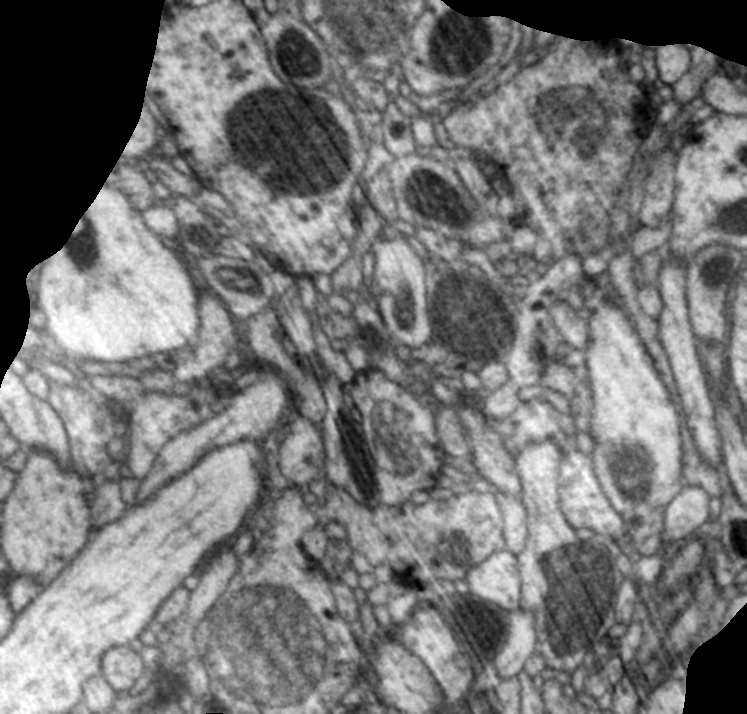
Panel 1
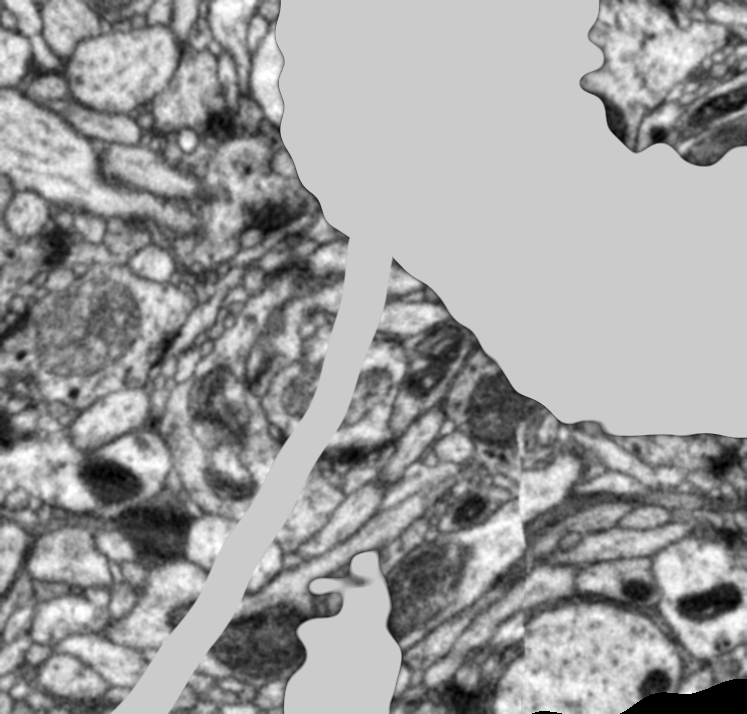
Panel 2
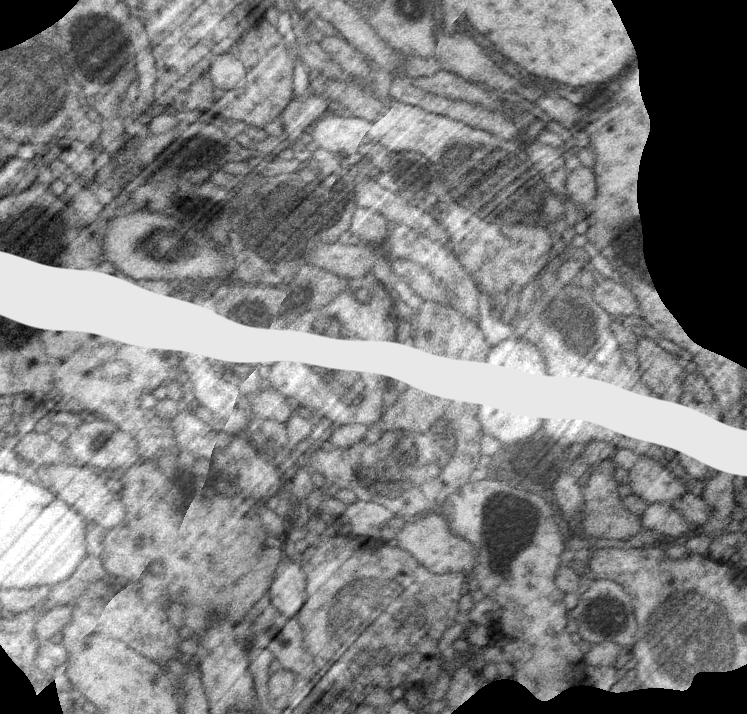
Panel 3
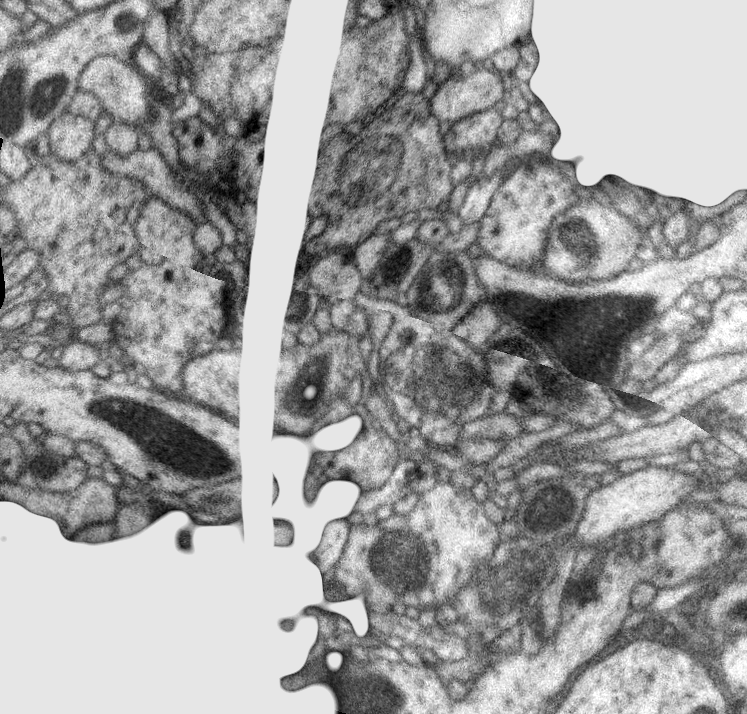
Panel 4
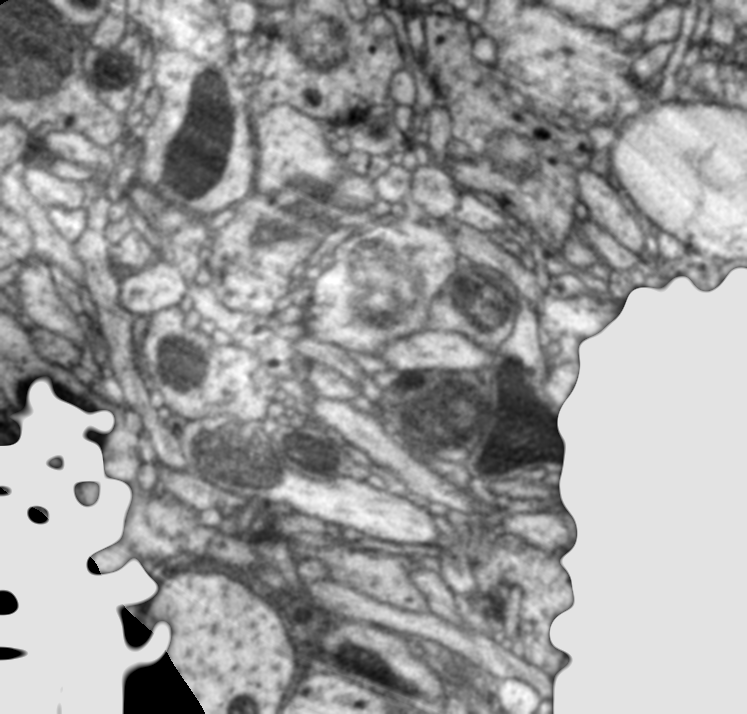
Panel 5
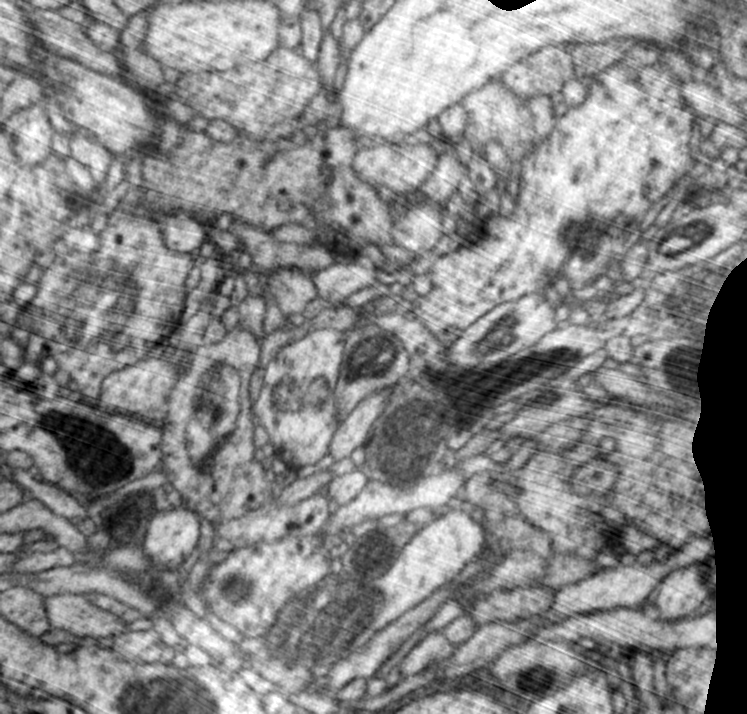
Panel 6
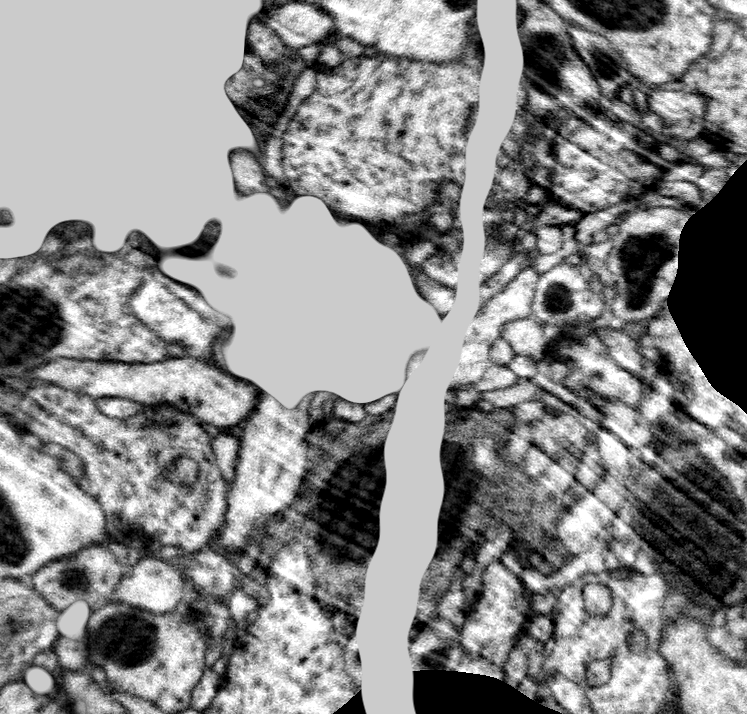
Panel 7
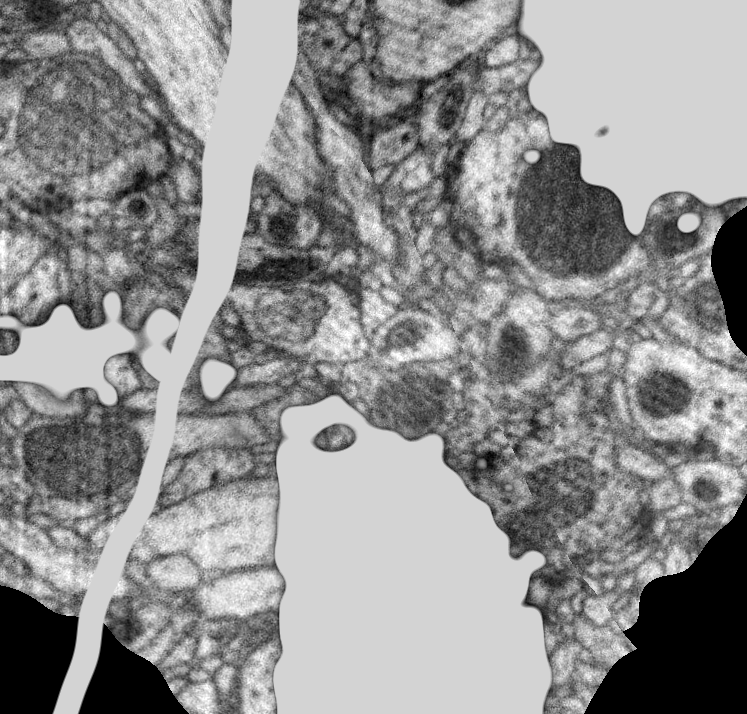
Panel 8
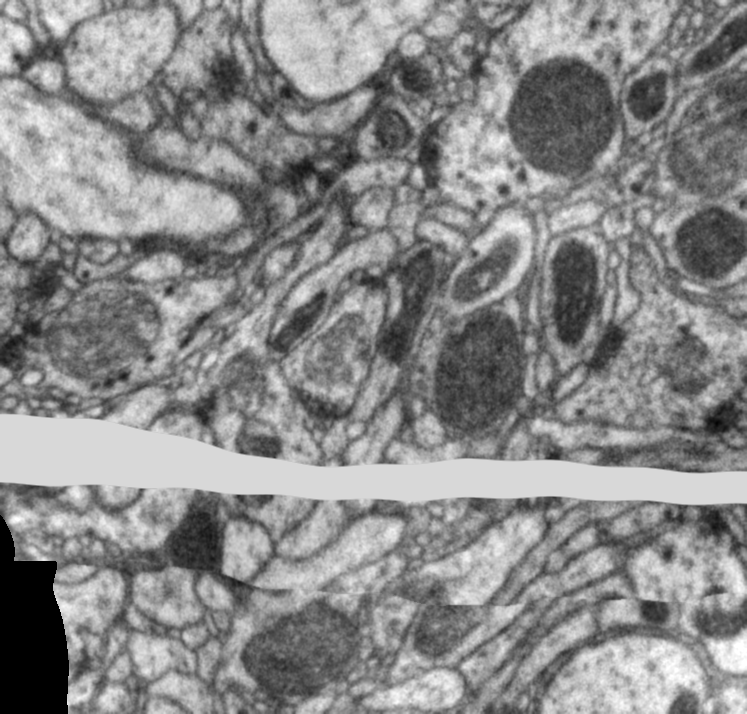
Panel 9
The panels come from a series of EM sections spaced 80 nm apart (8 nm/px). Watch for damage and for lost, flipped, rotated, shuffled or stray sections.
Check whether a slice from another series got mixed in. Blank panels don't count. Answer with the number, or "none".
7

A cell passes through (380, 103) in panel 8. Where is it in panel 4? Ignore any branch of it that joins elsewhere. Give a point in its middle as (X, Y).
(481, 90)

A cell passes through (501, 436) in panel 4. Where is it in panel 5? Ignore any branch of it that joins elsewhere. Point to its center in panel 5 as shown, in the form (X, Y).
(313, 352)

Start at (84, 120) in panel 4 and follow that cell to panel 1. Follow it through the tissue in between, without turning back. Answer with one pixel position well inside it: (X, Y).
(123, 665)

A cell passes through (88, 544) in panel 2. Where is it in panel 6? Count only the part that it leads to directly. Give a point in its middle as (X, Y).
(30, 515)

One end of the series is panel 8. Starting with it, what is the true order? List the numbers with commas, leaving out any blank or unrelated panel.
8, 1, 9, 2, 3, 6, 5, 4

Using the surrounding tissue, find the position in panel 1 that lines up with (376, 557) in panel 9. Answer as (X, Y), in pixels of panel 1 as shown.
(557, 465)

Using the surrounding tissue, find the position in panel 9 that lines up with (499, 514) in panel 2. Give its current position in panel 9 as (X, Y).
(484, 536)

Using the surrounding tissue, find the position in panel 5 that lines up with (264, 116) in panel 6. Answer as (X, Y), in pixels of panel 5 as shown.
(534, 65)

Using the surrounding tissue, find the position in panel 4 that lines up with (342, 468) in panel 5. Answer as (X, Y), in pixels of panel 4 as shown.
(573, 495)

